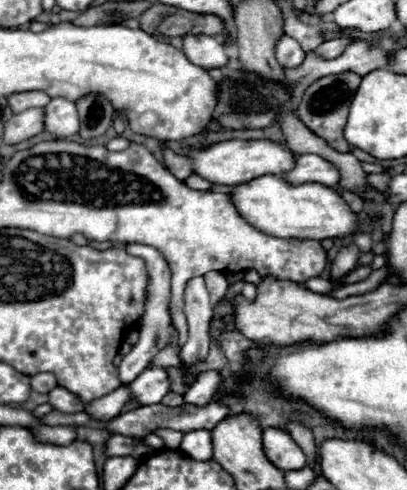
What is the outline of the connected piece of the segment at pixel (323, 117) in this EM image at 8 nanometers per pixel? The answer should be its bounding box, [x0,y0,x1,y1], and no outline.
[296,72,362,152]

